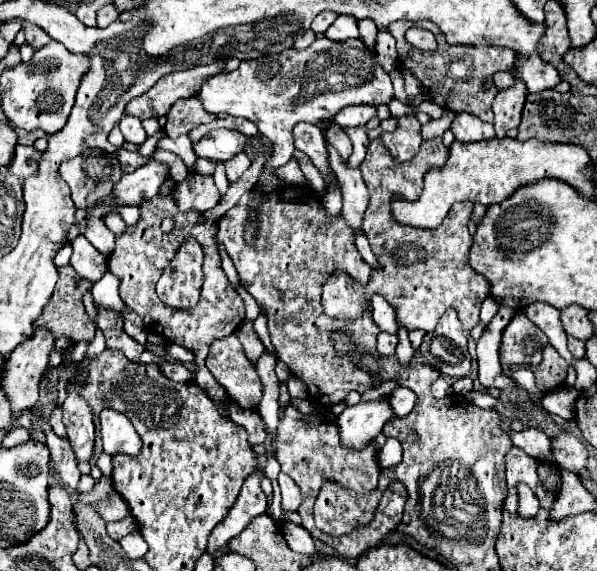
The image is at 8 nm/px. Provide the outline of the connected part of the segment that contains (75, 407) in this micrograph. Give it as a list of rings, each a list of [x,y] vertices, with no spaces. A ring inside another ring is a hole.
[[[80,378],[68,390],[66,402],[62,404],[62,412],[64,412],[64,426],[68,430],[68,440],[72,444],[76,460],[88,462],[94,456],[94,438],[96,438],[94,430],[96,428],[94,428],[90,406],[86,404],[86,400],[78,396],[78,388],[82,382],[84,378]]]

